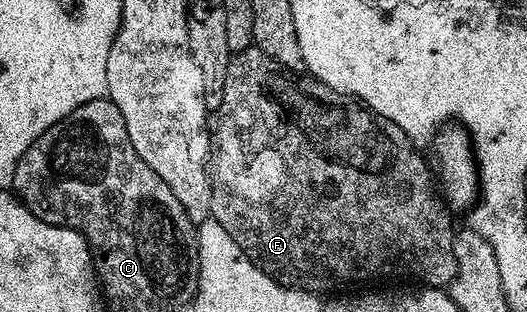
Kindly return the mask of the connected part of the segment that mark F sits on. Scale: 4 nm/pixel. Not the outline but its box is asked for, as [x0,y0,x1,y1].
[211,46,458,293]

